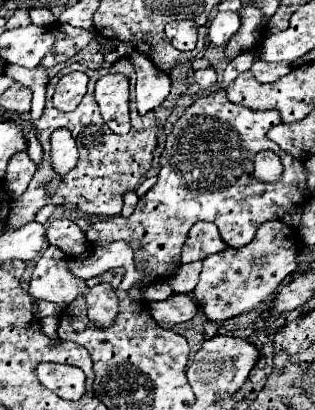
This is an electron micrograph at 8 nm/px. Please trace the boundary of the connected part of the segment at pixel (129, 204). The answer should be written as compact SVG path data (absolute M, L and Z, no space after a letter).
M128 190L124 194L124 208L120 214L122 216L130 216L136 207L136 202L138 202L138 196L136 196L136 190Z

